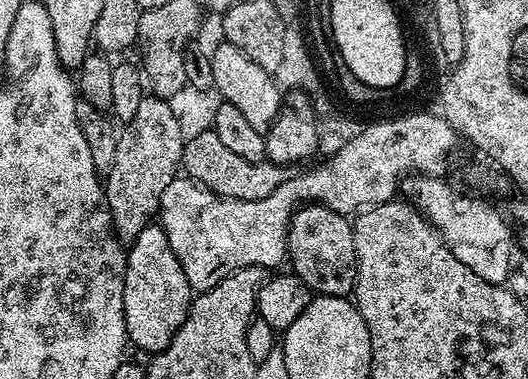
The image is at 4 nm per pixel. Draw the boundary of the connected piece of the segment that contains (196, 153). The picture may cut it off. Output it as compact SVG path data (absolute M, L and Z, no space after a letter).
M206 131L197 136L187 137L184 145L183 171L189 180L206 186L218 196L238 198L246 202L258 202L258 198L266 198L282 186L290 175L289 169L282 164L274 164L265 158L258 162L246 162L239 154L233 154L226 145L218 139L214 131Z

